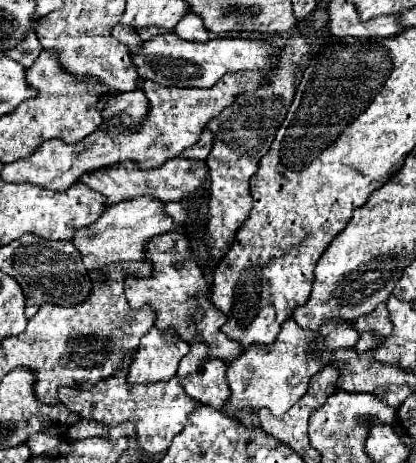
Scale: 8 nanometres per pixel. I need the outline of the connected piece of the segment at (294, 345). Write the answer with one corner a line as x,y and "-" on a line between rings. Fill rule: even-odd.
293,319
285,321
277,339
269,345
251,345
237,361
227,367
227,381
231,389
225,415
235,415
241,409
267,407
275,417
289,411
297,399
307,393
309,379
333,361
333,353
339,349
351,349
359,341
359,331
351,327
351,321
333,319
315,331
301,329

